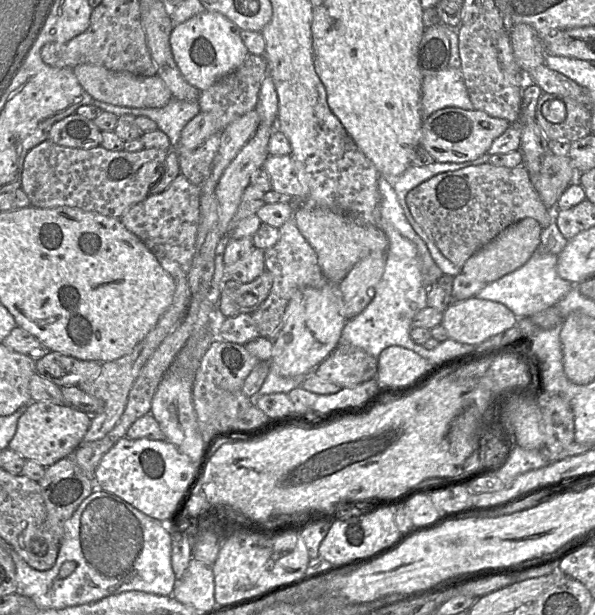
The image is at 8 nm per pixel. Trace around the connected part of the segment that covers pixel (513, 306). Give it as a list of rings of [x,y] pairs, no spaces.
[[[538,248],[526,264],[499,280],[486,284],[475,297],[503,304],[517,318],[530,318],[538,312],[555,306],[575,287],[560,277],[557,271],[557,262],[557,255],[541,252]]]

